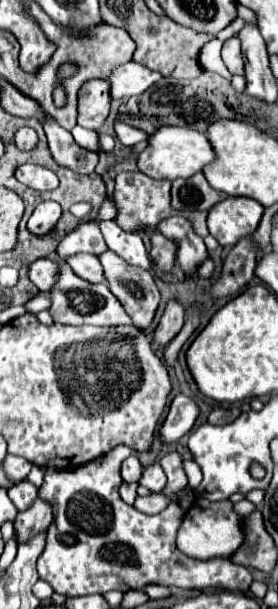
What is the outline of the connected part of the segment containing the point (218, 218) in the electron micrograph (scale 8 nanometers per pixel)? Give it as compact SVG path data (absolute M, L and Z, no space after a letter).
M226 197L208 211L210 235L224 247L258 229L262 205L250 197Z

